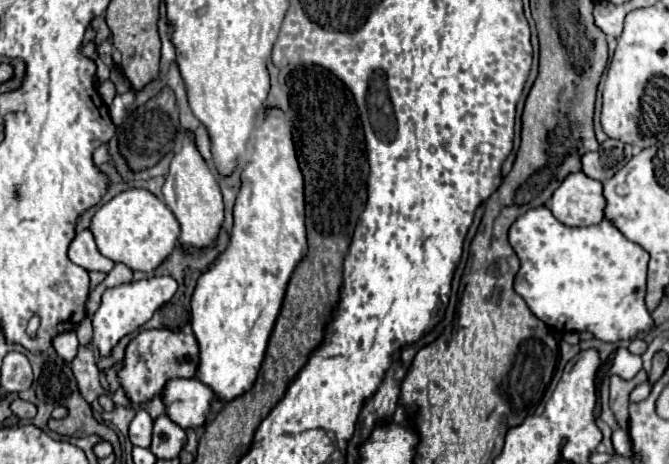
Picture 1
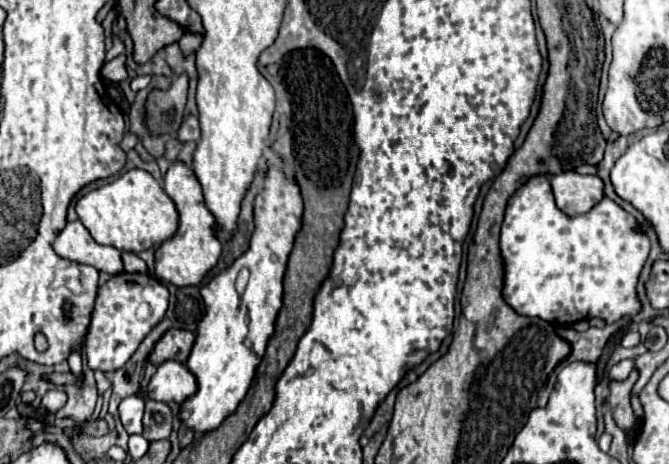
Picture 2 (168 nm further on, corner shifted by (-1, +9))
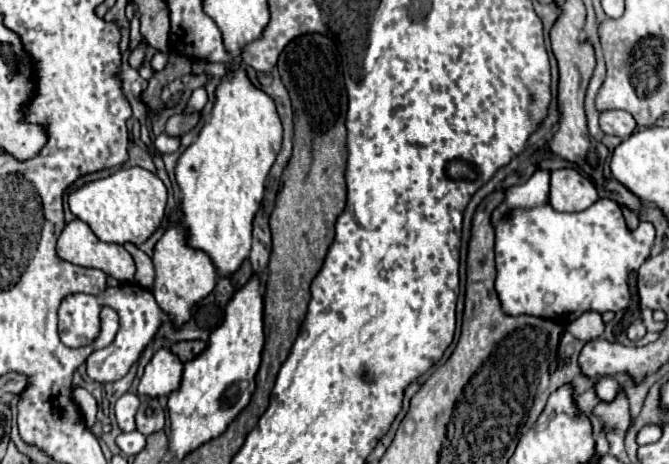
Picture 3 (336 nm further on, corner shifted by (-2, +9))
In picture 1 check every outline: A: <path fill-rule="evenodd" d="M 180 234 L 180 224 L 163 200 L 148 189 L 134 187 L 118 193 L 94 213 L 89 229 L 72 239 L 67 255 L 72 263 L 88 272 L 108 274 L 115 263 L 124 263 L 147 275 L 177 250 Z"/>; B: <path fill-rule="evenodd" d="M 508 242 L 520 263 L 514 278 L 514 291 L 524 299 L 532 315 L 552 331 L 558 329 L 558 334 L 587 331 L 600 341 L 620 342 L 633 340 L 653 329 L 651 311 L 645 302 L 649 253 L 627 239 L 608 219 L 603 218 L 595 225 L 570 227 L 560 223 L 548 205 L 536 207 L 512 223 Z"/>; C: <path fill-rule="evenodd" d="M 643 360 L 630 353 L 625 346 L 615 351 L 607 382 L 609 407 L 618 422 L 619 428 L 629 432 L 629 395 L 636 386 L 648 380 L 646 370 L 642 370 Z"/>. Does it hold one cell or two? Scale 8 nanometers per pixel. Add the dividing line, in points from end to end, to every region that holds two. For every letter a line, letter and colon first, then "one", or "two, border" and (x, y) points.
A: two, border (89, 229), (97, 248), (115, 262)
B: one
C: two, border (641, 370), (628, 379), (624, 379), (617, 374), (611, 374)

